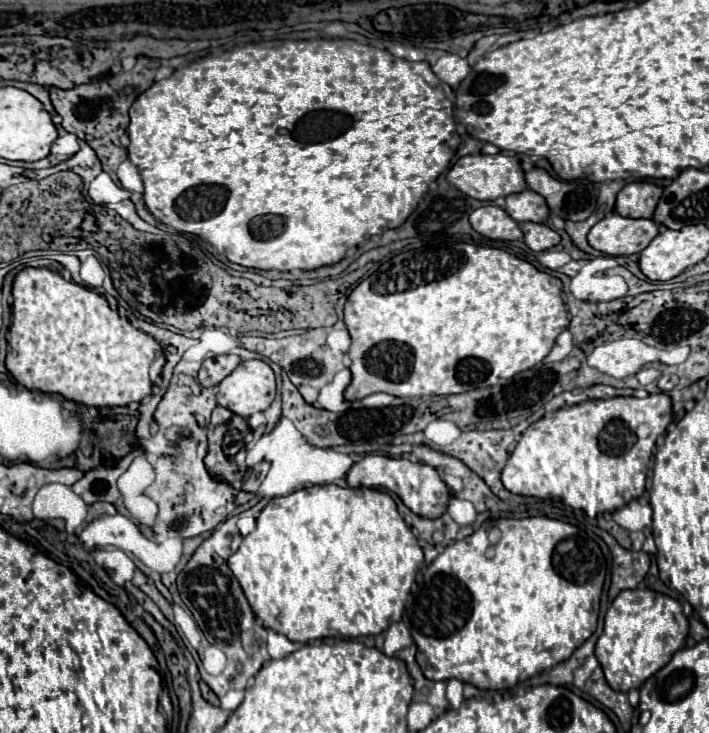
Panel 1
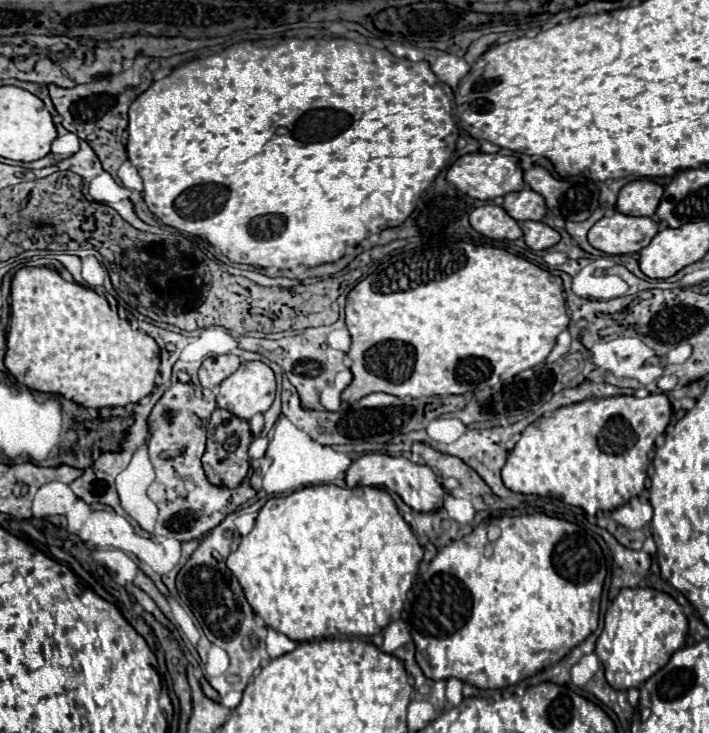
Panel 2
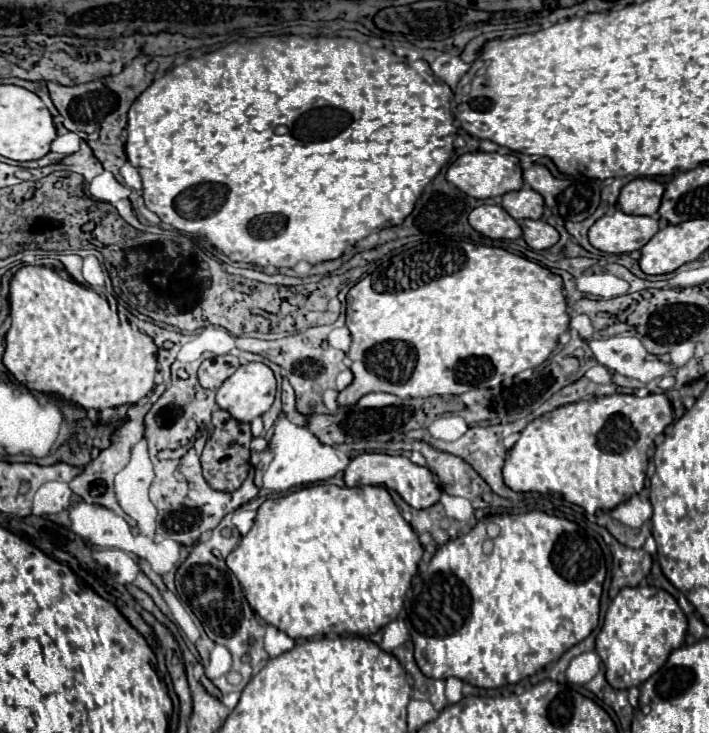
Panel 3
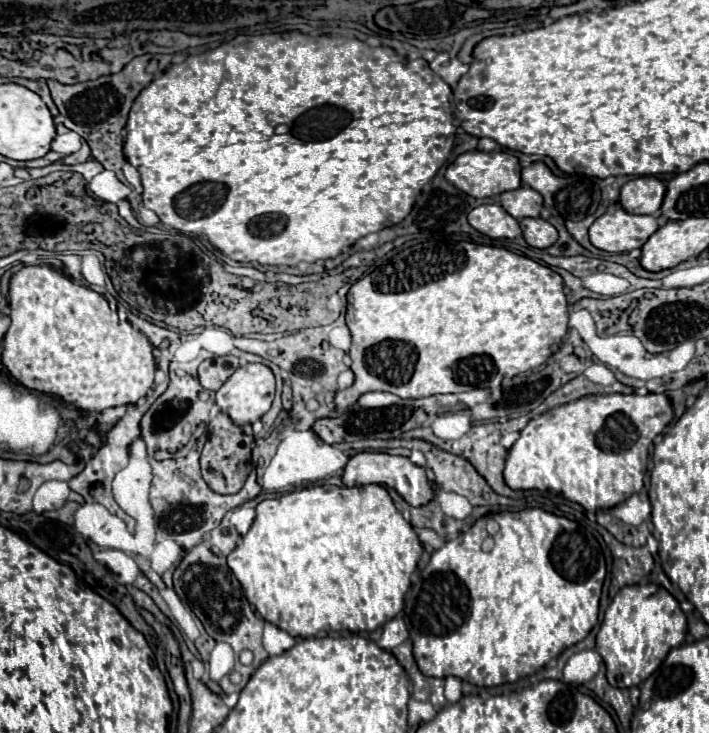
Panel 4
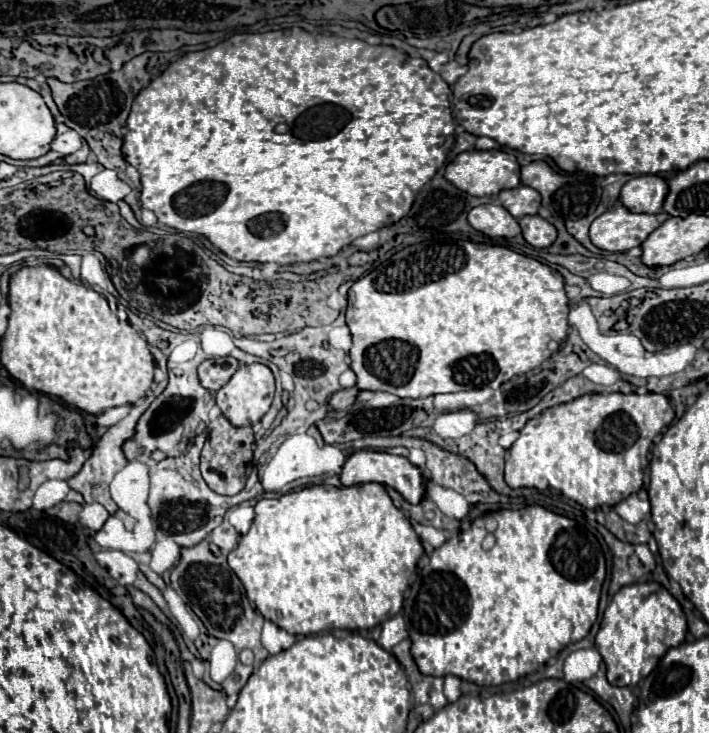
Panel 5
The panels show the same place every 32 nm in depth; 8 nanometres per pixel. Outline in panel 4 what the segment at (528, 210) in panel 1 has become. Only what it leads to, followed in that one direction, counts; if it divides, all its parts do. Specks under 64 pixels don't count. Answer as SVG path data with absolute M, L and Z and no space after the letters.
M522 186L518 190L510 190L510 192L500 194L500 204L516 220L538 218L540 210L542 210L542 196L536 190Z

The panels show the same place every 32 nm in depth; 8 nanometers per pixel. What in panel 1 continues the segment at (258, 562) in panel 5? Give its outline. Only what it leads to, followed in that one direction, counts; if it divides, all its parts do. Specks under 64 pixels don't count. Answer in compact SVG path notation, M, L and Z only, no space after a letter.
M324 484L324 486L308 486L308 488L300 488L288 496L282 498L272 498L266 508L260 512L258 520L256 520L256 530L252 534L248 534L240 548L228 558L228 566L234 572L234 576L238 578L248 604L252 606L254 614L262 620L264 628L274 630L278 634L284 634L288 640L298 642L298 644L308 644L310 640L322 640L322 638L360 638L360 636L378 636L382 634L388 624L396 624L396 620L402 618L404 612L404 604L406 598L410 594L410 586L414 584L414 576L420 570L424 562L424 554L422 548L418 546L416 536L412 534L412 530L406 526L406 522L402 520L402 516L396 510L394 500L380 490L372 490L372 488L340 488L336 484Z

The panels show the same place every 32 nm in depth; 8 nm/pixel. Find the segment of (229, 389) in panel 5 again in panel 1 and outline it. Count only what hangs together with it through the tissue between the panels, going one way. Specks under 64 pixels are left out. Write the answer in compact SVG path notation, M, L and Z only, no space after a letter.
M262 360L240 362L238 368L218 384L218 404L242 418L266 410L276 394L272 368Z

